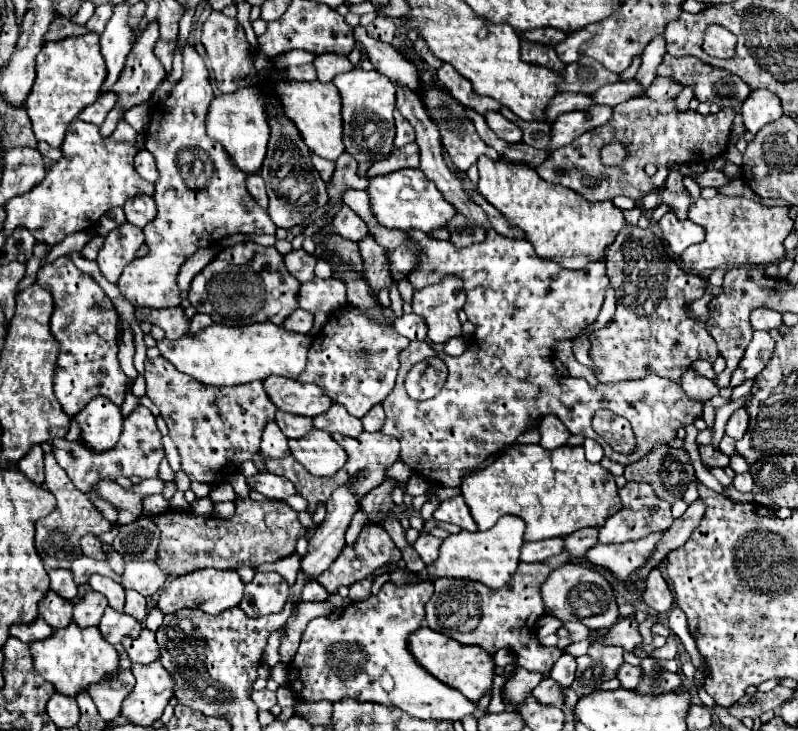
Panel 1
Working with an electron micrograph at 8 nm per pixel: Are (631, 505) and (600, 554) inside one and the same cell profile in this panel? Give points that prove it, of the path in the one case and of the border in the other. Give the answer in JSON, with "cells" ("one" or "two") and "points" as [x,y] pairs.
{"cells":"two","points":[[597,543],[620,545],[624,542],[640,541],[642,538],[648,537],[650,534],[653,533],[662,534]]}

